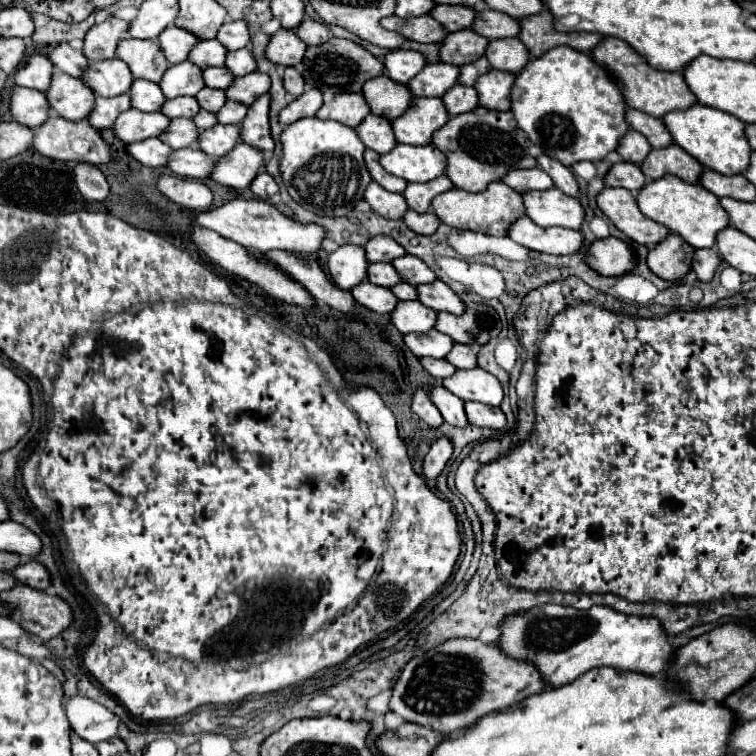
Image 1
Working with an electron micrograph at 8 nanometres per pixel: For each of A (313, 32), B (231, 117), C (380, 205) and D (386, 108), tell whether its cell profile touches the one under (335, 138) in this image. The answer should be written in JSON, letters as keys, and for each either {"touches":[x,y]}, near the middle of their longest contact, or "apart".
{"A":"apart","B":"apart","C":{"touches":[366,188]},"D":"apart"}

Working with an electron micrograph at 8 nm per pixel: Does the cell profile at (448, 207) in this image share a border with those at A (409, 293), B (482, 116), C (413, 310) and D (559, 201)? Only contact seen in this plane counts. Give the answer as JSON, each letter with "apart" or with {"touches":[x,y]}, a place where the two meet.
{"A":"apart","B":{"touches":[477,191]},"C":"apart","D":{"touches":[523,203]}}

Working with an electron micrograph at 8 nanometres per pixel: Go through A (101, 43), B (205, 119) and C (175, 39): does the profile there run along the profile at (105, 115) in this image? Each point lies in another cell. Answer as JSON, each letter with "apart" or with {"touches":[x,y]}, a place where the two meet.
{"A":"apart","B":"apart","C":"apart"}

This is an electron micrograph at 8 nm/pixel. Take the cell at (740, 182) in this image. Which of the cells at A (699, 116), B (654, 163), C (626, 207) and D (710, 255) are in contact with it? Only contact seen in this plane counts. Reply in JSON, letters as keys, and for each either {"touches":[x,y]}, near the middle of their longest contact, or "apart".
{"A":{"touches":[720,172]},"B":{"touches":[700,174]},"C":"apart","D":"apart"}

